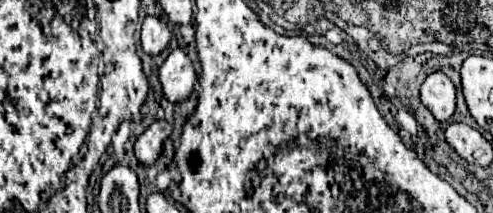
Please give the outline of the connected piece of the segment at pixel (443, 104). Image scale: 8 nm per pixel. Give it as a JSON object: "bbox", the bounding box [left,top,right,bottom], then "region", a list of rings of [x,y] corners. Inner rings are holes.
{"bbox":[420,73,456,121],"region":[[[432,73],[420,87],[422,103],[438,121],[448,121],[456,109],[456,89],[444,73]]]}

